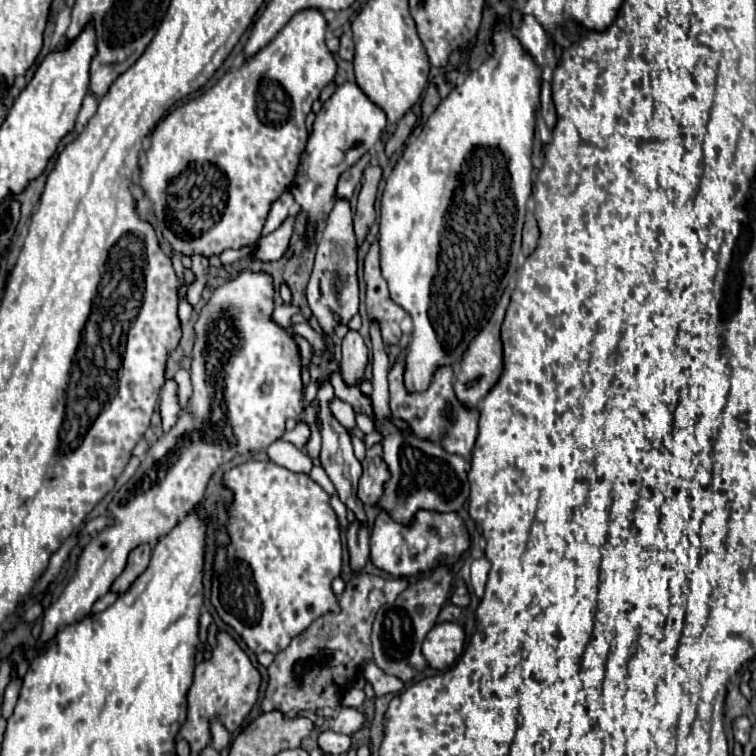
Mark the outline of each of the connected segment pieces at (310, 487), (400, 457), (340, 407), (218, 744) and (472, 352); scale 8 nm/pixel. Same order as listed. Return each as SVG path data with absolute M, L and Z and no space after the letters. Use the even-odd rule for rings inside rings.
M249 461L249 463L243 463L239 467L233 467L231 471L225 473L225 485L231 487L235 491L235 501L233 501L233 511L231 511L231 521L229 521L229 535L231 535L231 543L227 547L221 547L217 551L217 557L215 557L215 581L219 583L213 583L213 595L211 595L211 603L215 605L219 617L231 625L241 637L243 641L247 643L247 647L255 653L263 653L263 651L269 651L269 653L279 653L283 651L289 641L293 637L297 637L299 633L303 633L311 621L315 621L317 617L325 615L325 613L333 613L337 611L337 597L331 589L331 583L335 577L341 575L341 535L339 535L339 523L337 523L337 517L335 517L335 511L331 509L329 505L329 495L305 473L293 473L285 467L279 467L271 461Z
M371 321L371 341L373 341L373 411L377 415L377 431L383 435L383 459L389 465L391 479L385 483L383 497L379 499L379 507L389 511L393 519L399 523L409 523L419 509L433 511L459 511L463 501L469 499L469 463L459 455L449 455L435 443L417 439L415 435L401 435L397 427L391 425L389 415L389 391L387 391L387 371L389 359L385 353L385 345L379 335L377 323Z
M333 399L331 411L333 411L335 419L337 419L349 433L357 427L357 423L355 423L355 411L353 411L353 407L351 407L349 403L343 403L341 399Z
M213 721L211 723L211 735L213 735L213 747L217 749L217 751L221 751L221 749L225 749L227 745L229 745L229 741L231 741L231 735L225 731L225 727L219 723L219 721Z
M505 291L501 295L501 301L497 303L491 319L487 321L487 325L475 335L475 339L467 345L465 349L465 355L463 355L463 361L461 361L461 369L457 373L457 377L453 379L453 387L455 387L455 393L459 397L459 401L467 407L477 407L479 401L489 393L489 387L493 387L493 383L497 383L497 379L501 377L501 339L499 339L499 329L501 329L501 323L503 323L503 315L505 315L505 309L507 309L507 303L509 303L509 291Z

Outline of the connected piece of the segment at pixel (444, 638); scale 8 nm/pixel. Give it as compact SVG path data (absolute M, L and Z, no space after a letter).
M445 621L437 623L423 641L423 655L433 669L449 669L463 653L465 633L459 623Z

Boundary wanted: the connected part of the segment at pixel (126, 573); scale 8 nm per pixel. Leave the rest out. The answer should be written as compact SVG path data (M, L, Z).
M143 543L143 545L139 545L139 547L135 547L135 549L129 553L127 567L125 567L123 573L115 579L111 591L115 591L115 593L127 591L127 587L137 579L137 575L141 575L141 571L145 571L145 567L149 565L149 557L151 557L151 545L149 545L149 543Z

